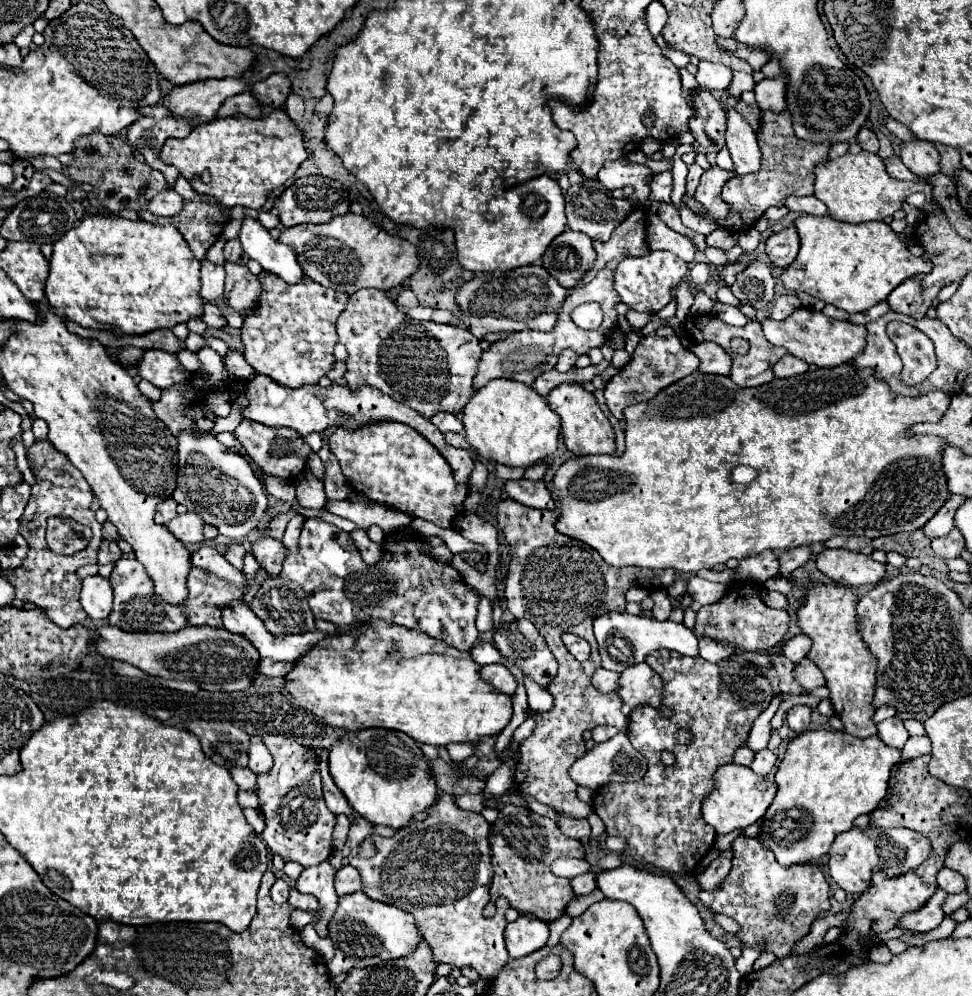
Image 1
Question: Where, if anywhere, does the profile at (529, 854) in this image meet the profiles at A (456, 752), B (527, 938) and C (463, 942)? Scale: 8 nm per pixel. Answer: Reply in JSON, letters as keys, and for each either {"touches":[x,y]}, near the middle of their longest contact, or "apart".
{"A":"apart","B":{"touches":[534,916]},"C":{"touches":[490,862]}}

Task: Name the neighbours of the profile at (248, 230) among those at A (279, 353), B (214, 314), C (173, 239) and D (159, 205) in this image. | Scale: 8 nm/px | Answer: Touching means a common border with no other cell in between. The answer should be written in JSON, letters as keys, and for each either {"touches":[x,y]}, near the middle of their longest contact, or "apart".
{"A":{"touches":[283,279]},"B":"apart","C":"apart","D":"apart"}

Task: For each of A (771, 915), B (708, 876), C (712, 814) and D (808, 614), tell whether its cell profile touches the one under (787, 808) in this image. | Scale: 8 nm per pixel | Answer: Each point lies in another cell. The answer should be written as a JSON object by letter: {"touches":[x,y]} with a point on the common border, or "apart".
{"A":{"touches":[775,857]},"B":"apart","C":{"touches":[772,802]},"D":{"touches":[858,736]}}

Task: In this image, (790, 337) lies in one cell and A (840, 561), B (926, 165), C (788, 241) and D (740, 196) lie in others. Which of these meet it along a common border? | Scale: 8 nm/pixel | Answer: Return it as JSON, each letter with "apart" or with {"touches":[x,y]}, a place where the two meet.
{"A":"apart","B":"apart","C":"apart","D":"apart"}

